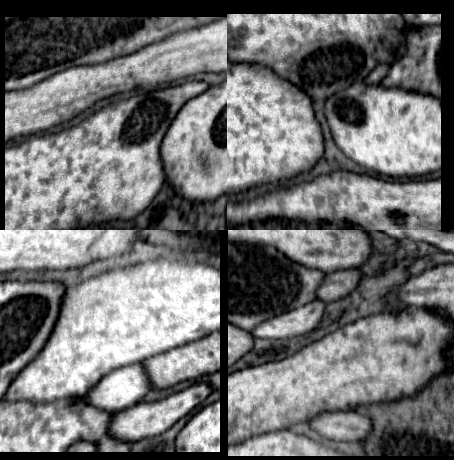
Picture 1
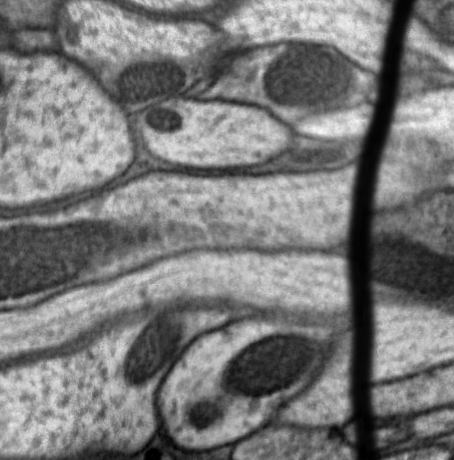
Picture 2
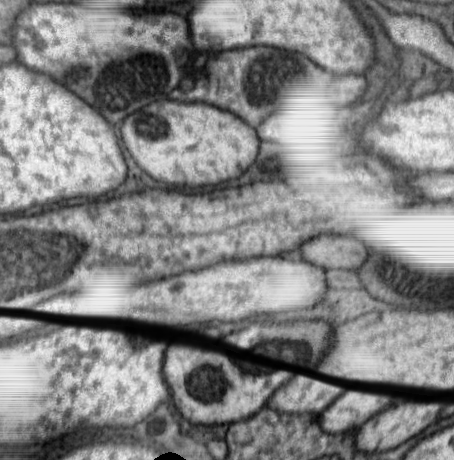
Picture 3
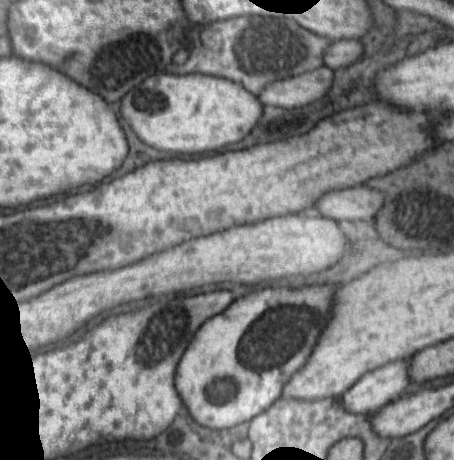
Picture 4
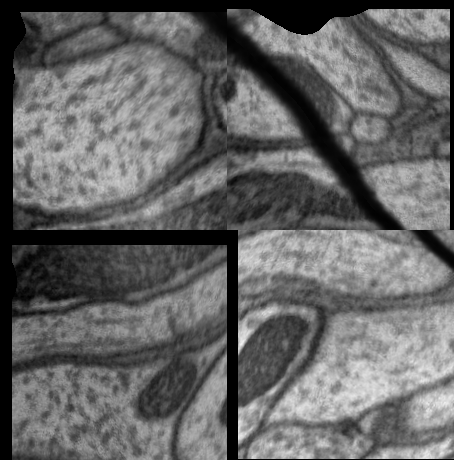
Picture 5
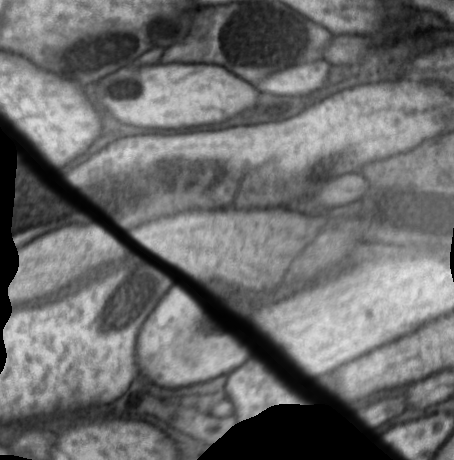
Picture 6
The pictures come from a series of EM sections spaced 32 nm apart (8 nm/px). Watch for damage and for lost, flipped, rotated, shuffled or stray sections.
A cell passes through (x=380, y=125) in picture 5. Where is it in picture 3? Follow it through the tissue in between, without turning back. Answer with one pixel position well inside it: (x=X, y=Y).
(x=348, y=90)

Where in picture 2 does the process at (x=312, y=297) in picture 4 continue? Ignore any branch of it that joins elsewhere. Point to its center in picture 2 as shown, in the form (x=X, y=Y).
(x=230, y=382)

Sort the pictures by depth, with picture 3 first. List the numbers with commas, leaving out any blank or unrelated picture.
3, 4, 2, 1, 6, 5

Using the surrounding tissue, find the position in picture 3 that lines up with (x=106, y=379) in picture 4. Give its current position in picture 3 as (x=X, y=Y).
(x=89, y=367)

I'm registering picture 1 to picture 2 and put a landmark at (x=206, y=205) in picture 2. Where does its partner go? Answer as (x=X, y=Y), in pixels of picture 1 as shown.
(x=395, y=210)

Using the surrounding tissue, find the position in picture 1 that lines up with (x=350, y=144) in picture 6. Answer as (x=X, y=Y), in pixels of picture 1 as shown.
(x=352, y=382)

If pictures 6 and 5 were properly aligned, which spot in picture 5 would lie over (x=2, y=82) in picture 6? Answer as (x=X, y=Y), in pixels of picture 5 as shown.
(x=108, y=86)

